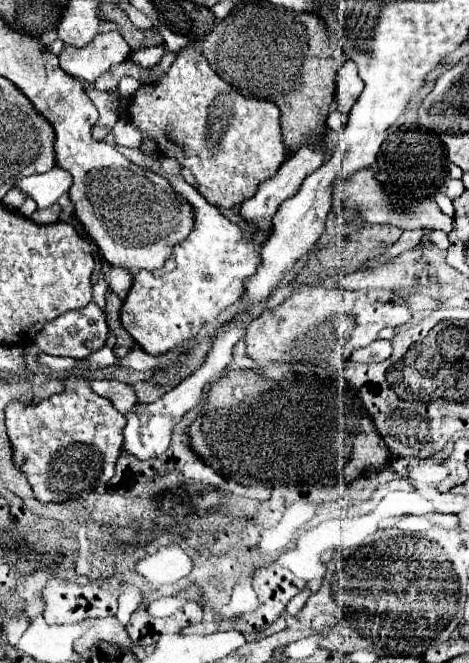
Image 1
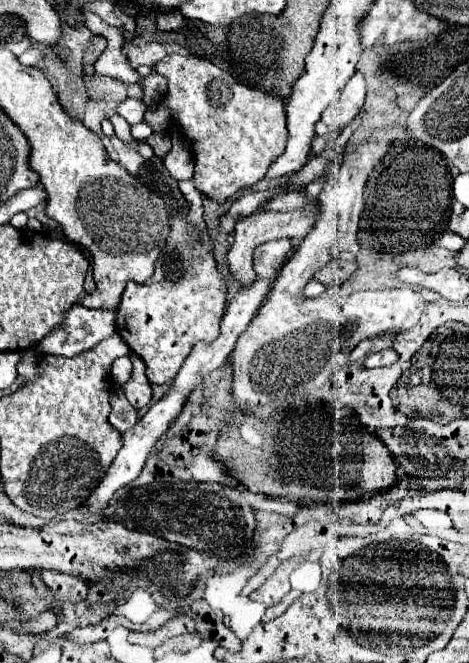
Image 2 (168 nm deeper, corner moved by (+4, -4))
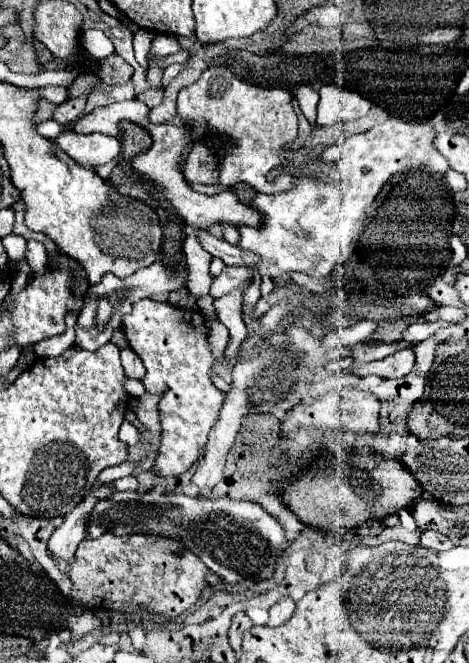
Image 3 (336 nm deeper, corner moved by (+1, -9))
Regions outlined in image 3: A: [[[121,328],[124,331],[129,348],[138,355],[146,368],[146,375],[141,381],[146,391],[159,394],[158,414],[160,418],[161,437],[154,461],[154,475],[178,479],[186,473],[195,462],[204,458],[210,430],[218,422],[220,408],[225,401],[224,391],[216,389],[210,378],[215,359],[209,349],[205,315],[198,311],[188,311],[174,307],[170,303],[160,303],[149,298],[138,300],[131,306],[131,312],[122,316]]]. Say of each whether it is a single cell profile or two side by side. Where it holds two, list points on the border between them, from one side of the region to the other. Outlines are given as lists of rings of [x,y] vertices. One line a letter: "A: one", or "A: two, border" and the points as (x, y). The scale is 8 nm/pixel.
A: one

